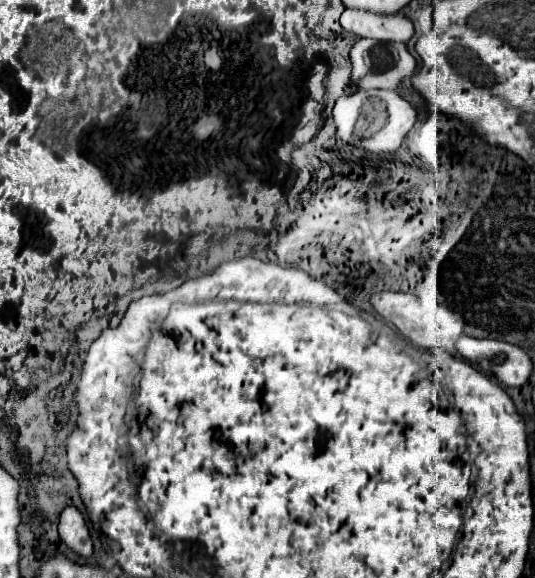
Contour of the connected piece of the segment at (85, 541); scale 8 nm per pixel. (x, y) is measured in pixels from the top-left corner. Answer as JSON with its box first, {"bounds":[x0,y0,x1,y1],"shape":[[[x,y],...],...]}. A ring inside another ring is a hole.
{"bounds":[58,506,92,556],"shape":[[[68,506],[60,514],[60,524],[58,532],[62,542],[66,542],[74,552],[80,556],[90,556],[92,554],[92,538],[90,538],[90,528],[82,516],[82,512],[76,506]]]}

